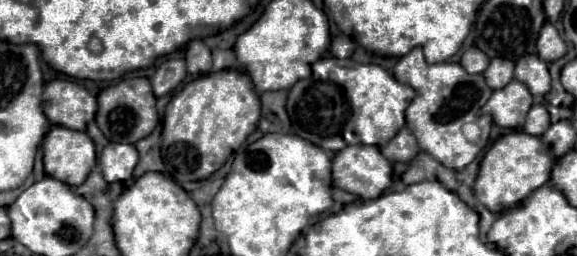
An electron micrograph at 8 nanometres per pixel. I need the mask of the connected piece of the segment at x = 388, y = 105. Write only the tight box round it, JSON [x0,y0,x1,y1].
[287,57,415,153]

